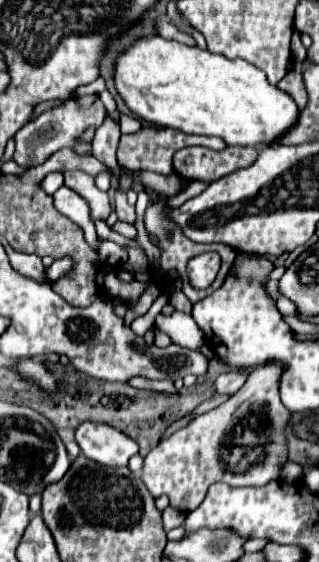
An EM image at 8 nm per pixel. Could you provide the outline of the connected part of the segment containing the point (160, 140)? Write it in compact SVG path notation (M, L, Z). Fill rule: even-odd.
M143 126L135 134L121 134L119 146L117 146L117 162L121 168L127 170L151 170L159 174L173 174L173 154L185 146L205 146L205 148L215 148L223 150L223 140L219 138L199 138L199 136L189 136L179 130L169 130L169 128L155 128L155 126Z

